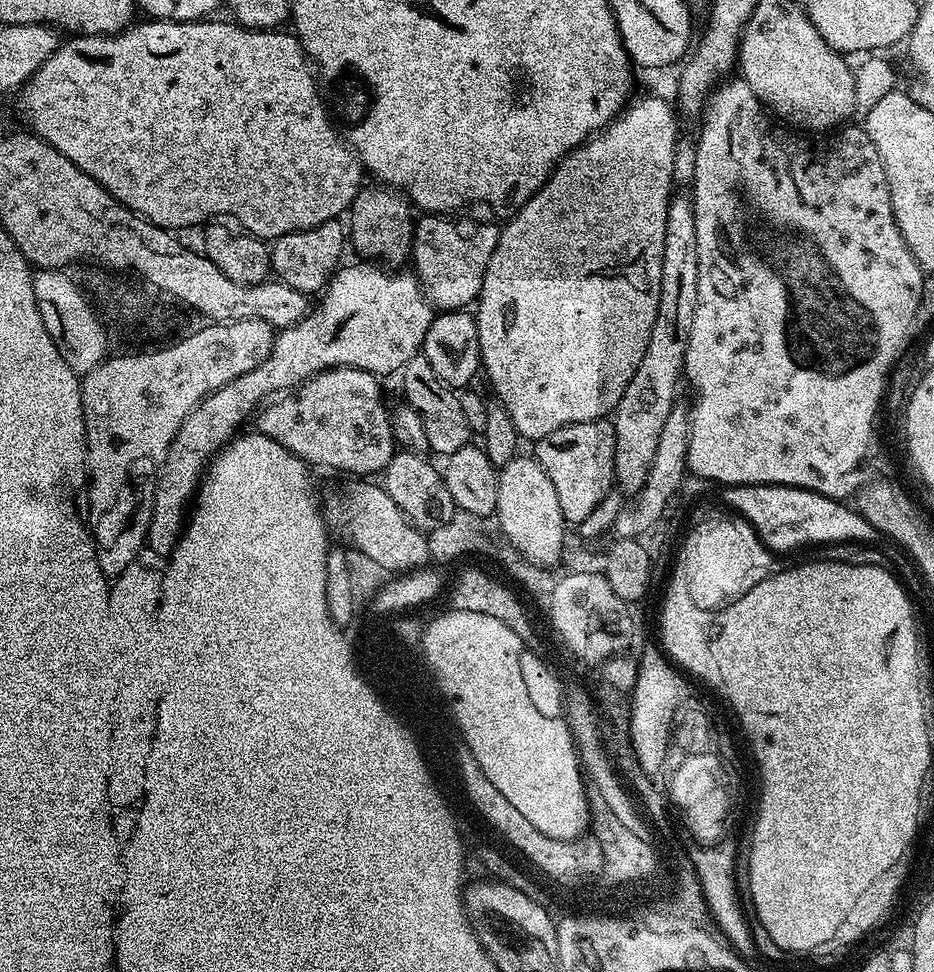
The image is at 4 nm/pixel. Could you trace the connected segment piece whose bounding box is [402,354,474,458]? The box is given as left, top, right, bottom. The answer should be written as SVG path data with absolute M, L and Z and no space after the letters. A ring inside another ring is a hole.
M422 354L410 358L410 362L406 362L402 369L403 376L404 396L424 427L425 442L440 455L440 458L446 458L454 454L454 450L462 450L462 446L469 444L474 433L466 422L466 414L462 414L460 397L447 384L441 382L434 370L430 370L430 362L426 362Z

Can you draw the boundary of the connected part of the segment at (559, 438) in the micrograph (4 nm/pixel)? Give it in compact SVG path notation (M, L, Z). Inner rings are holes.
M611 419L591 420L567 424L546 438L535 441L534 459L542 470L546 470L546 478L554 485L558 493L558 506L562 506L562 514L569 525L579 526L587 516L613 491L614 450L616 449L616 425Z

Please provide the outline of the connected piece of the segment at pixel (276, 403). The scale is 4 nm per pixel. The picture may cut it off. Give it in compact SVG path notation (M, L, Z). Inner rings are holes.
M327 368L317 376L311 376L285 391L279 398L265 403L255 413L255 431L271 440L277 440L286 450L290 450L300 460L320 468L337 468L340 472L353 472L353 477L368 478L371 472L383 473L392 457L398 451L396 436L392 433L392 416L384 405L384 396L380 393L381 381L371 372L360 368Z

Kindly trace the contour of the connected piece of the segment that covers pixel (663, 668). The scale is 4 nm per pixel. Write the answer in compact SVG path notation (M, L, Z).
M646 648L638 656L639 674L631 704L631 745L642 772L649 778L656 793L660 794L668 786L664 764L670 746L674 712L691 696L692 686L687 682L688 678L669 662L665 653L656 648Z

